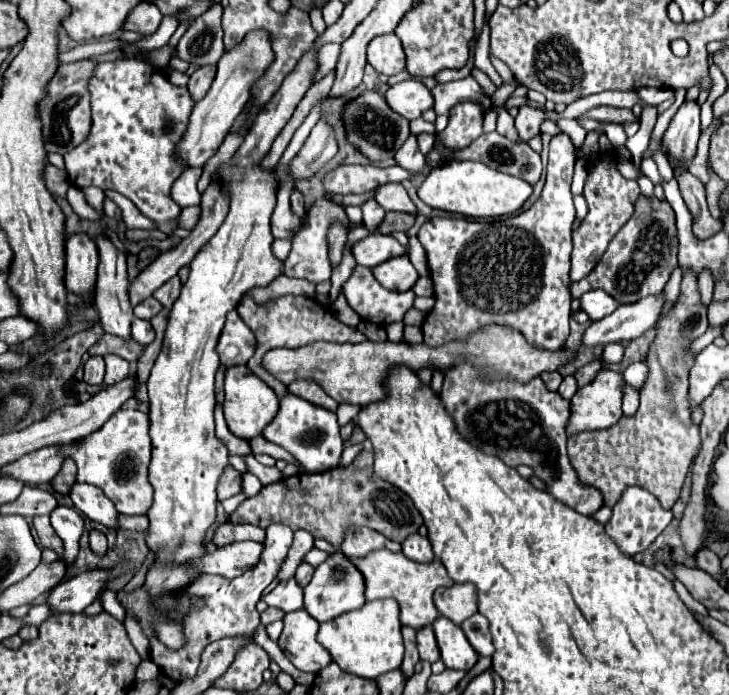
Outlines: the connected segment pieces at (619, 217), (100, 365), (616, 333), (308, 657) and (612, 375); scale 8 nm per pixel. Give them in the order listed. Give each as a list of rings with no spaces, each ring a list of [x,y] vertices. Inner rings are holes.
[[[594,156],[588,162],[588,180],[584,186],[584,196],[586,196],[590,210],[588,210],[588,216],[578,226],[578,230],[574,230],[574,234],[572,234],[574,250],[572,250],[570,282],[578,282],[578,280],[586,278],[590,274],[590,270],[600,262],[610,240],[632,214],[632,204],[636,202],[636,196],[640,196],[640,188],[638,188],[636,180],[624,178],[616,166],[610,166],[600,156]]]
[[[92,356],[84,364],[84,382],[96,384],[96,386],[100,386],[104,382],[104,358],[102,356]]]
[[[648,296],[638,304],[618,306],[606,318],[592,322],[582,334],[582,346],[606,346],[616,340],[632,340],[656,324],[664,296]]]
[[[306,608],[288,612],[284,616],[284,630],[278,644],[286,652],[290,662],[302,672],[316,674],[332,660],[328,650],[316,640],[316,632],[318,622],[306,612]]]
[[[602,368],[596,378],[578,388],[578,392],[572,396],[572,420],[568,424],[568,436],[570,432],[584,432],[584,430],[600,430],[616,424],[622,418],[622,396],[624,396],[624,376],[620,372]]]

